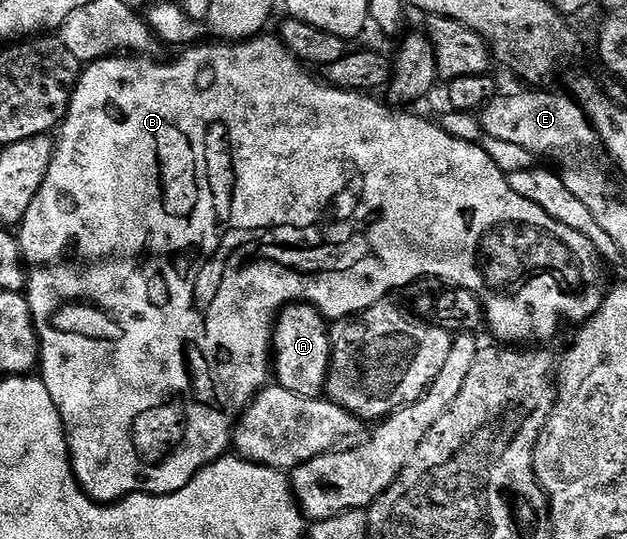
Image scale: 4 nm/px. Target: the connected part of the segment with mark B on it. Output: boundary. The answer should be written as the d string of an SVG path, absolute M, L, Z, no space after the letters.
M261 34L259 37L245 39L241 42L207 41L199 45L189 46L181 50L176 63L151 63L148 57L109 57L100 59L96 63L89 63L80 72L80 80L72 90L72 100L68 112L64 115L64 122L58 128L58 138L54 143L52 160L48 175L42 181L42 187L30 201L30 209L26 209L26 217L18 225L20 240L20 256L24 259L26 268L26 298L28 308L32 314L32 324L36 326L36 337L40 341L40 362L38 364L39 378L43 379L46 389L50 389L50 397L62 417L64 435L68 439L68 457L72 460L72 471L80 482L80 488L91 499L98 503L117 503L128 495L167 495L185 487L190 480L202 470L209 467L216 459L221 459L229 450L234 439L234 428L238 417L252 404L259 391L263 391L270 383L270 356L272 354L272 332L274 320L281 307L290 303L308 303L320 310L325 320L351 319L360 312L370 309L370 305L387 299L399 287L412 283L415 279L424 279L433 275L436 279L445 279L445 284L461 291L468 291L483 307L483 318L486 327L497 335L499 342L504 345L524 345L527 339L533 339L533 344L544 345L547 339L556 335L560 327L560 319L569 319L575 325L583 324L595 315L596 310L604 304L606 286L604 287L604 267L600 264L597 244L592 243L578 229L570 229L562 221L550 217L546 209L538 209L534 201L526 201L526 197L518 197L514 189L510 189L507 174L498 167L491 157L484 151L479 142L467 143L452 137L443 131L439 122L419 119L411 115L411 110L397 109L387 102L379 103L376 97L363 91L343 91L332 87L329 83L316 79L313 72L295 55L286 49L286 45L275 34Z

